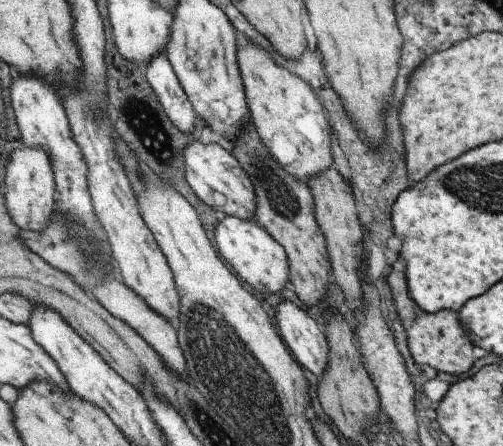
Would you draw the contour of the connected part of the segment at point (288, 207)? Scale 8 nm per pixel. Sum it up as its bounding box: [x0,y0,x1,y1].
[228,120,332,306]

